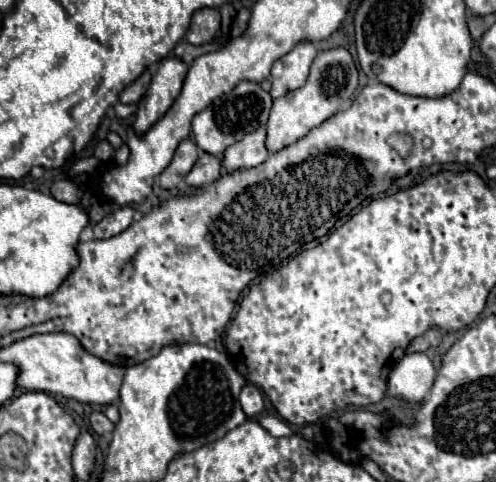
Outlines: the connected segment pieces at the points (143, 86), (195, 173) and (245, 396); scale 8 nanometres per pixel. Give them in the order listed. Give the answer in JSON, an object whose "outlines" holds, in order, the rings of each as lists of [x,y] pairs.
{"outlines":[[[[145,70],[133,84],[129,84],[121,94],[119,94],[119,102],[121,104],[135,104],[141,100],[143,92],[149,88],[149,82],[151,82],[151,74],[149,70]]],[[[201,152],[195,168],[185,176],[185,182],[189,186],[207,186],[207,184],[213,184],[219,174],[221,174],[221,158],[217,156],[211,156],[207,152]]],[[[253,384],[243,386],[239,400],[241,400],[241,406],[249,418],[253,418],[255,414],[259,414],[263,410],[263,396],[257,390],[257,386],[253,386]]]]}

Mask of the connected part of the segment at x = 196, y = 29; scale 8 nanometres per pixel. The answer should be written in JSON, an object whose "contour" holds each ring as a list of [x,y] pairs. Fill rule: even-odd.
{"contour":[[[201,8],[195,12],[185,38],[195,46],[211,42],[219,32],[219,24],[221,24],[221,14],[217,8]]]}

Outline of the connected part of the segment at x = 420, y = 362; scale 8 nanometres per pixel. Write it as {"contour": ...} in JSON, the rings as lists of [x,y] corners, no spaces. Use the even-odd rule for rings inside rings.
{"contour":[[[423,352],[405,354],[391,370],[385,396],[403,398],[407,404],[421,404],[435,382],[435,366]]]}

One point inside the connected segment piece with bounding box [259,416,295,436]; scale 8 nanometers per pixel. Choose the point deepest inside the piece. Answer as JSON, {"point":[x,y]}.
{"point":[274,425]}

